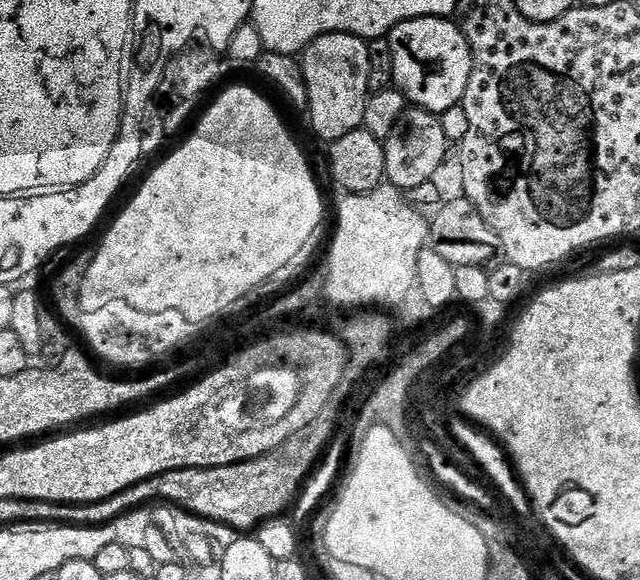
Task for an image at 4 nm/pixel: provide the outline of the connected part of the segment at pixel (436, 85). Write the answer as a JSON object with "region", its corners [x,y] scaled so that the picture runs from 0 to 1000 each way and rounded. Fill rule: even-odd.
{"region":[[[652,28],[647,34],[633,34],[609,53],[609,91],[616,116],[614,143],[627,152],[642,181],[666,188],[667,193],[689,197],[702,186],[720,181],[731,155],[731,134],[741,119],[741,102],[734,91],[734,76],[708,33],[688,28]]]}

